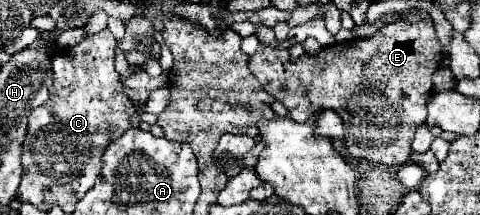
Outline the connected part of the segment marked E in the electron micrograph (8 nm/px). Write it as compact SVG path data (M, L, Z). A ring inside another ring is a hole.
M409 16L383 26L373 38L349 40L323 48L317 56L309 58L309 70L297 70L299 64L291 62L287 50L259 46L259 50L249 60L249 70L261 82L265 92L285 104L291 120L307 122L317 112L335 110L339 112L345 126L343 142L349 156L385 166L403 166L411 154L413 134L417 126L424 124L427 118L427 100L433 92L431 76L441 66L443 58L443 48L437 42L439 40L435 36L431 18Z

